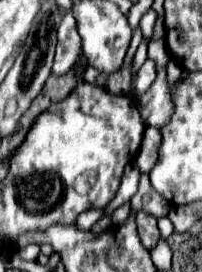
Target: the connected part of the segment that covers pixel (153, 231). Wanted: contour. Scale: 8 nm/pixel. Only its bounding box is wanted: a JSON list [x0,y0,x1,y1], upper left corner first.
[137,211,161,249]

